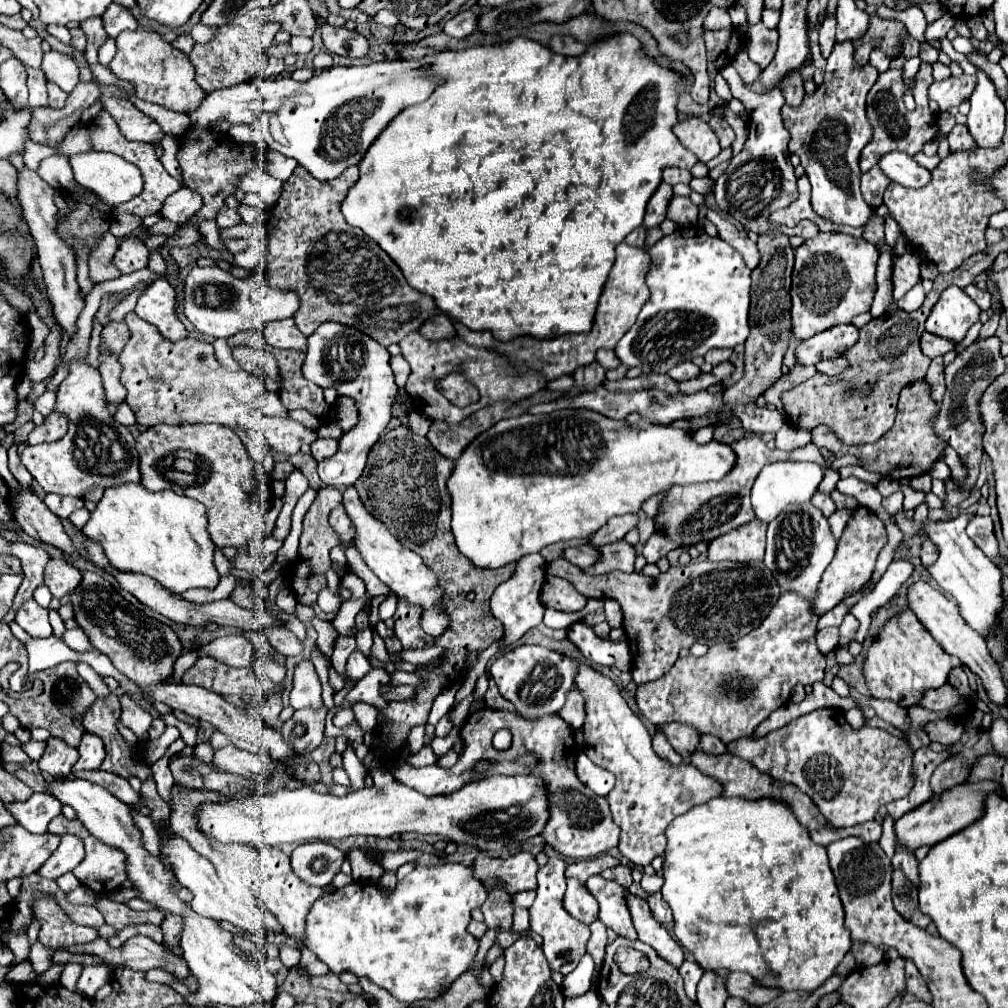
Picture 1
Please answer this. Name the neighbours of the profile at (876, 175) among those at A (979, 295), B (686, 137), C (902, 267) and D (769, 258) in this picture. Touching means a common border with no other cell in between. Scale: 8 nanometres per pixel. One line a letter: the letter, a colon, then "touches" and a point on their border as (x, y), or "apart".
A: apart
B: apart
C: apart
D: apart

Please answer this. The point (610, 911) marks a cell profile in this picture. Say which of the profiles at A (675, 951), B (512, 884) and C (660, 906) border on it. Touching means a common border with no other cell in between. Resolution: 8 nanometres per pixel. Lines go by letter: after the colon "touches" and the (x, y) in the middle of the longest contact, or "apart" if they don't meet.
A: touches (630, 915)
B: apart
C: apart

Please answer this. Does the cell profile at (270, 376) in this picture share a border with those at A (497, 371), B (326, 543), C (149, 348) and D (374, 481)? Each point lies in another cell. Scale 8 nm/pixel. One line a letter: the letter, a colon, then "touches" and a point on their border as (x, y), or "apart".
A: apart
B: apart
C: touches (257, 376)
D: apart

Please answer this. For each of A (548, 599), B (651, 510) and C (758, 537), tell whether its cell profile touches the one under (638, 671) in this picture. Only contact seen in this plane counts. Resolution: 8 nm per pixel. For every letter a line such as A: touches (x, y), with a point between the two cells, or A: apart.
A: touches (570, 583)
B: apart
C: touches (734, 561)

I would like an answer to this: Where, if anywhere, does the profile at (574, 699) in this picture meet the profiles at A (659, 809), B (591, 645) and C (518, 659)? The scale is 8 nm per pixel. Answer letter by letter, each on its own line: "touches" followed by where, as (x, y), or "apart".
A: touches (584, 704)
B: apart
C: touches (565, 700)

